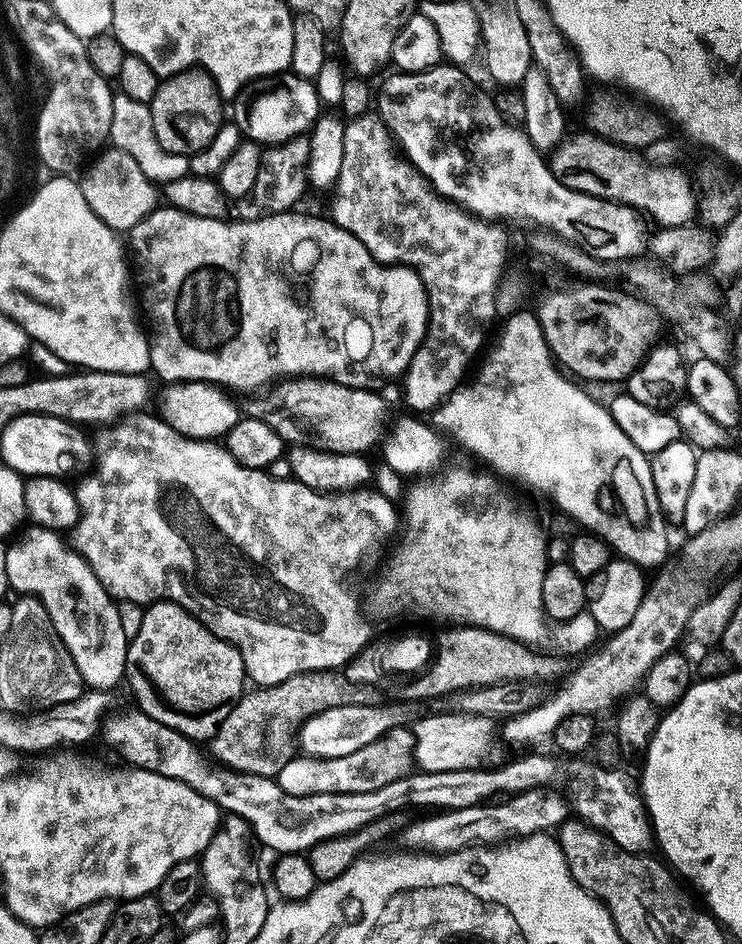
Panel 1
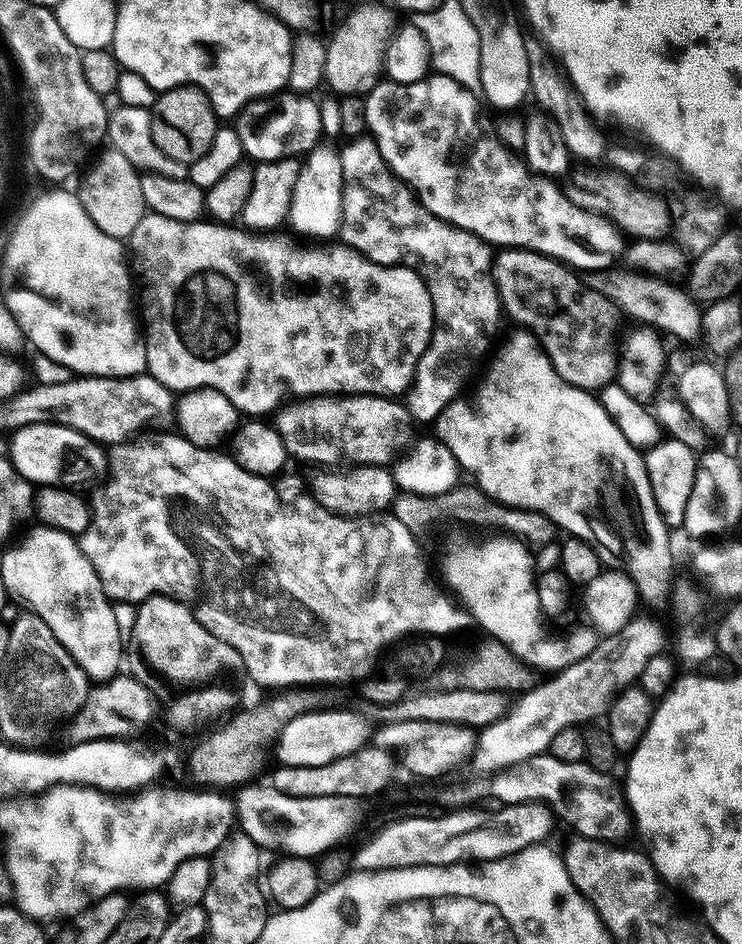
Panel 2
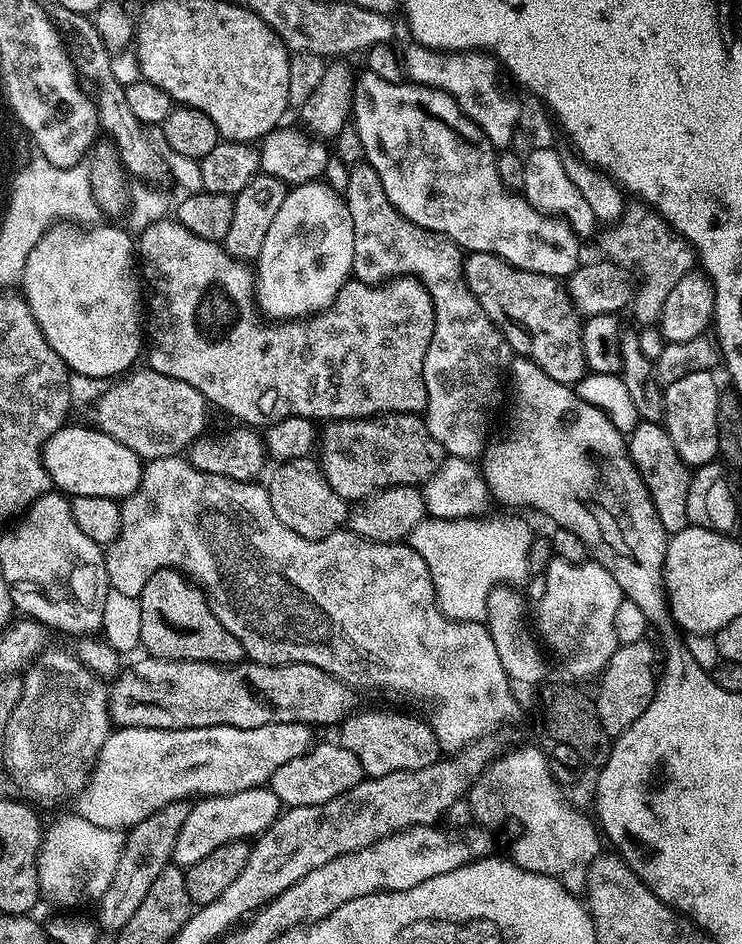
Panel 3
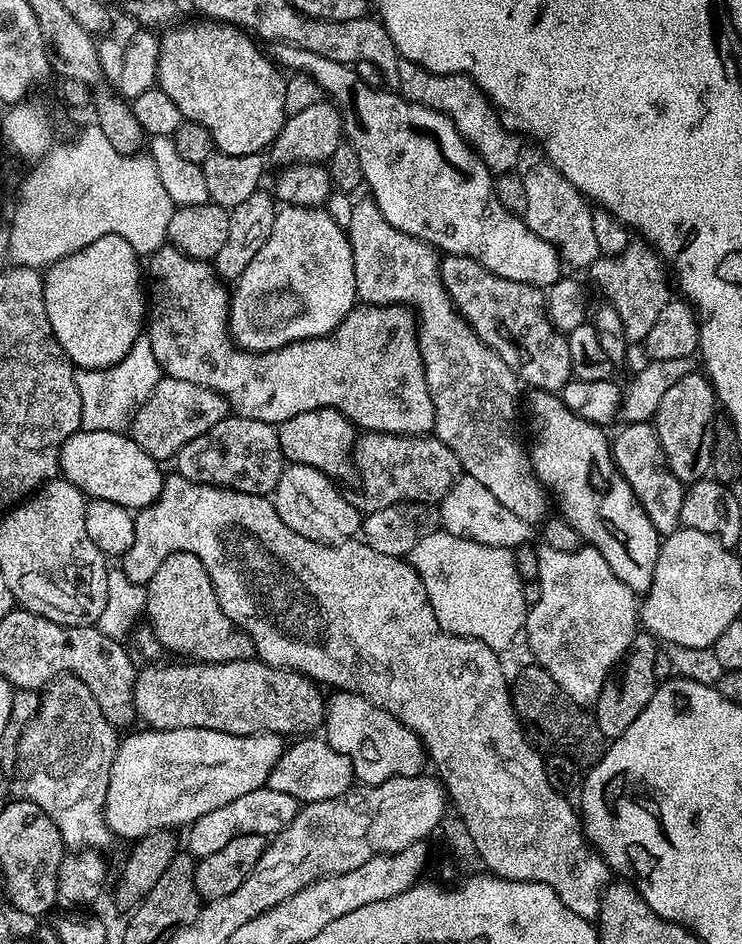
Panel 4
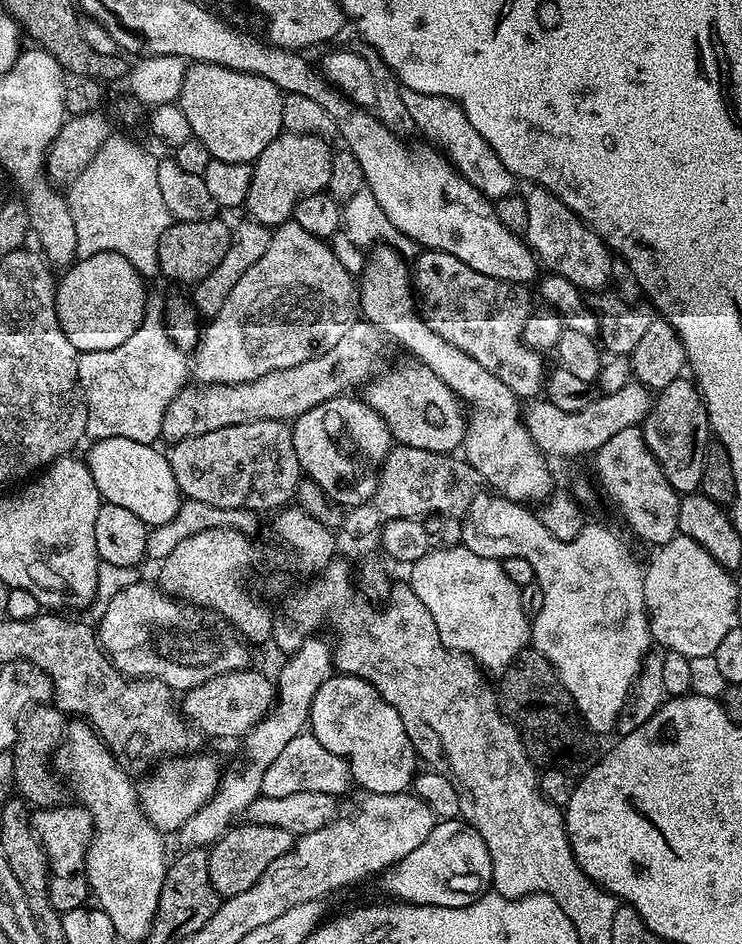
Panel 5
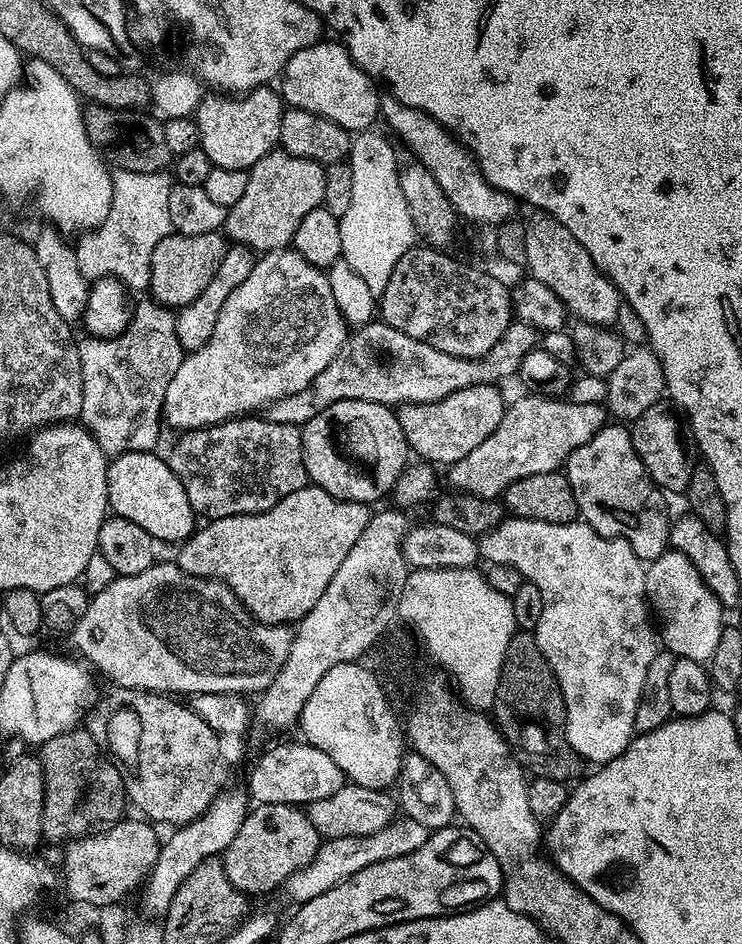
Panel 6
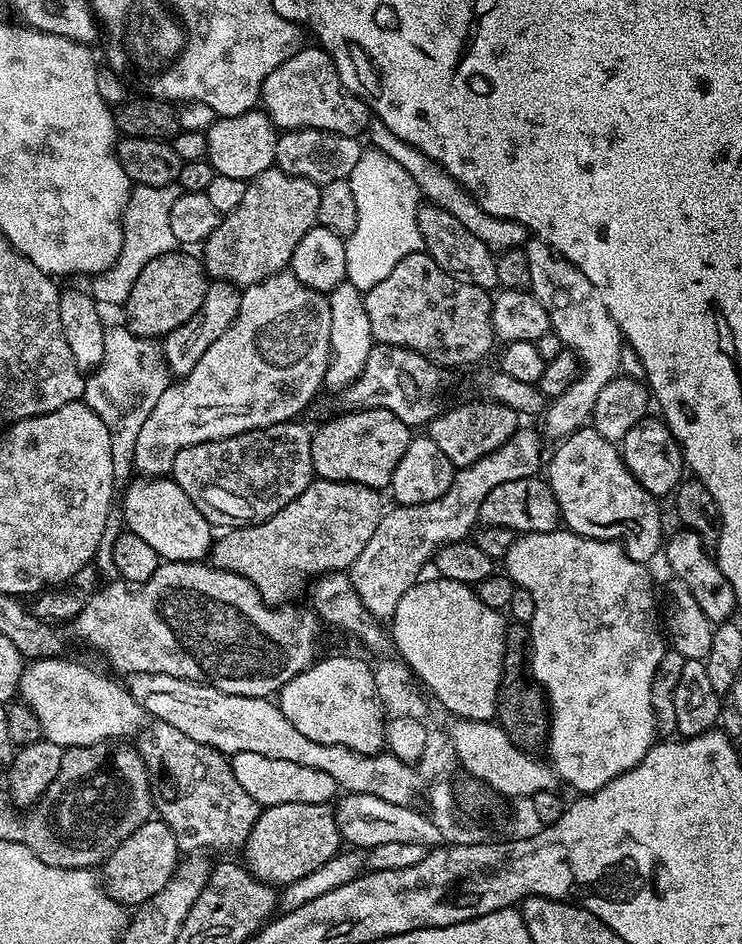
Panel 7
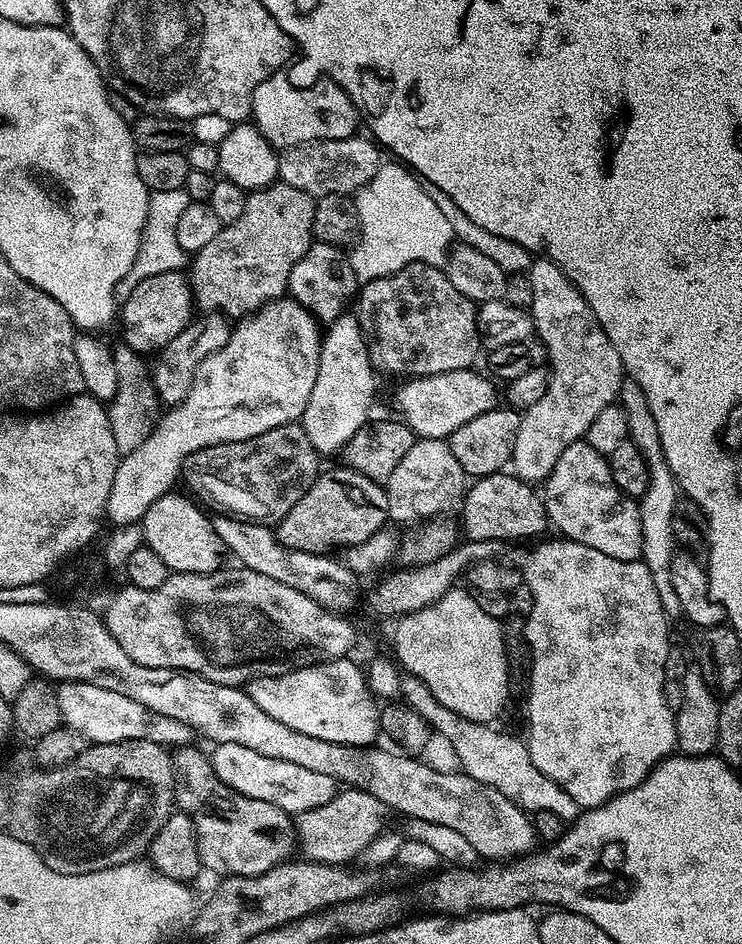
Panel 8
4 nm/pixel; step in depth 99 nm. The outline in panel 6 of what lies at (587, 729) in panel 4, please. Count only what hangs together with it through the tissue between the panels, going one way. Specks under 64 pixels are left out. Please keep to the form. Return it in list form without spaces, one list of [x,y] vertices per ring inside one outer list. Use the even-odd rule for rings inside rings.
[[[516,646],[509,651],[490,712],[496,727],[508,741],[508,747],[532,776],[572,782],[581,775],[580,755],[566,738],[566,706],[562,690],[539,648]]]

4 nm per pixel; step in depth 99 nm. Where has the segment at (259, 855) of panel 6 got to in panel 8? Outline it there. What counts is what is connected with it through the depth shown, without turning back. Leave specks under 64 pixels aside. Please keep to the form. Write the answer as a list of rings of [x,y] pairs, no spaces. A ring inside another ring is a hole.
[[[345,787],[337,791],[326,806],[318,806],[314,810],[299,813],[294,820],[294,836],[298,841],[298,852],[305,860],[315,864],[351,865],[385,831],[384,824],[390,816],[390,809],[378,798],[374,798],[363,788]]]

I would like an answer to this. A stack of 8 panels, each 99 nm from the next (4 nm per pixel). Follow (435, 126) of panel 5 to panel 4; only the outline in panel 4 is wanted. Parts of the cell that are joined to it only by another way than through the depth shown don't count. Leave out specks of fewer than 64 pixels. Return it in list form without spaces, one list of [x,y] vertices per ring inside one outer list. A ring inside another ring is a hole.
[[[401,58],[398,62],[398,86],[395,91],[410,102],[433,108],[449,116],[465,142],[477,152],[493,174],[517,171],[516,163],[520,160],[520,144],[516,140],[519,139],[505,128],[497,109],[492,107],[492,103],[489,102],[483,90],[467,74],[439,76],[428,72],[419,64]]]

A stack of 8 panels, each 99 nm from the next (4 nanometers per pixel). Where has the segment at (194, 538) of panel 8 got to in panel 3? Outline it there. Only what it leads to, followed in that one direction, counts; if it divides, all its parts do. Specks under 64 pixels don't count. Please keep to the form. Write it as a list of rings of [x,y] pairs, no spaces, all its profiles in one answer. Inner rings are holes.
[[[95,426],[60,428],[44,443],[42,455],[53,485],[69,497],[93,496],[120,502],[139,486],[144,473],[140,456],[130,446],[122,446],[122,442]]]

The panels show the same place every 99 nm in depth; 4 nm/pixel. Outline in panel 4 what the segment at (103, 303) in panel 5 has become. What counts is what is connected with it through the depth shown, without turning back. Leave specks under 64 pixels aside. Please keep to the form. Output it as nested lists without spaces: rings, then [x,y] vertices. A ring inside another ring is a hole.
[[[103,236],[98,238],[98,242],[90,242],[81,252],[75,252],[69,256],[64,256],[55,264],[51,265],[43,273],[44,277],[44,301],[46,302],[46,318],[50,318],[52,327],[52,337],[62,346],[62,350],[72,361],[77,369],[106,368],[112,367],[120,362],[125,354],[134,346],[137,339],[142,336],[142,329],[146,324],[146,288],[140,285],[140,276],[142,280],[142,264],[139,264],[138,253],[126,238],[121,236]]]

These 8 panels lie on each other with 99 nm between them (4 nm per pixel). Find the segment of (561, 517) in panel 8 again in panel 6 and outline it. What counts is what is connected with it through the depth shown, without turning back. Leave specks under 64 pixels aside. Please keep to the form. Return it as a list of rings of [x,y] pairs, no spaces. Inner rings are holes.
[[[606,423],[585,445],[570,454],[562,471],[570,482],[570,490],[574,490],[574,502],[579,519],[590,525],[595,532],[630,542],[634,554],[638,554],[638,558],[645,562],[656,560],[669,550],[670,515],[668,516],[668,504],[664,501],[665,493],[652,481],[646,466],[642,466],[642,458],[638,458],[638,450],[634,450],[632,433],[623,423]]]

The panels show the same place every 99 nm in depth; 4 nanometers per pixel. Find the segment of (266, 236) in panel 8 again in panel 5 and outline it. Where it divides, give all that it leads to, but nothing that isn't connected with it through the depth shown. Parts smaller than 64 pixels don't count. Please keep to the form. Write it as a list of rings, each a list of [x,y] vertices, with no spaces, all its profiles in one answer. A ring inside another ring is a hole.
[[[281,131],[252,164],[250,194],[246,194],[243,203],[243,207],[248,208],[247,215],[269,226],[289,223],[299,200],[327,189],[334,151],[333,145],[328,143],[322,136],[300,136],[296,132]]]

